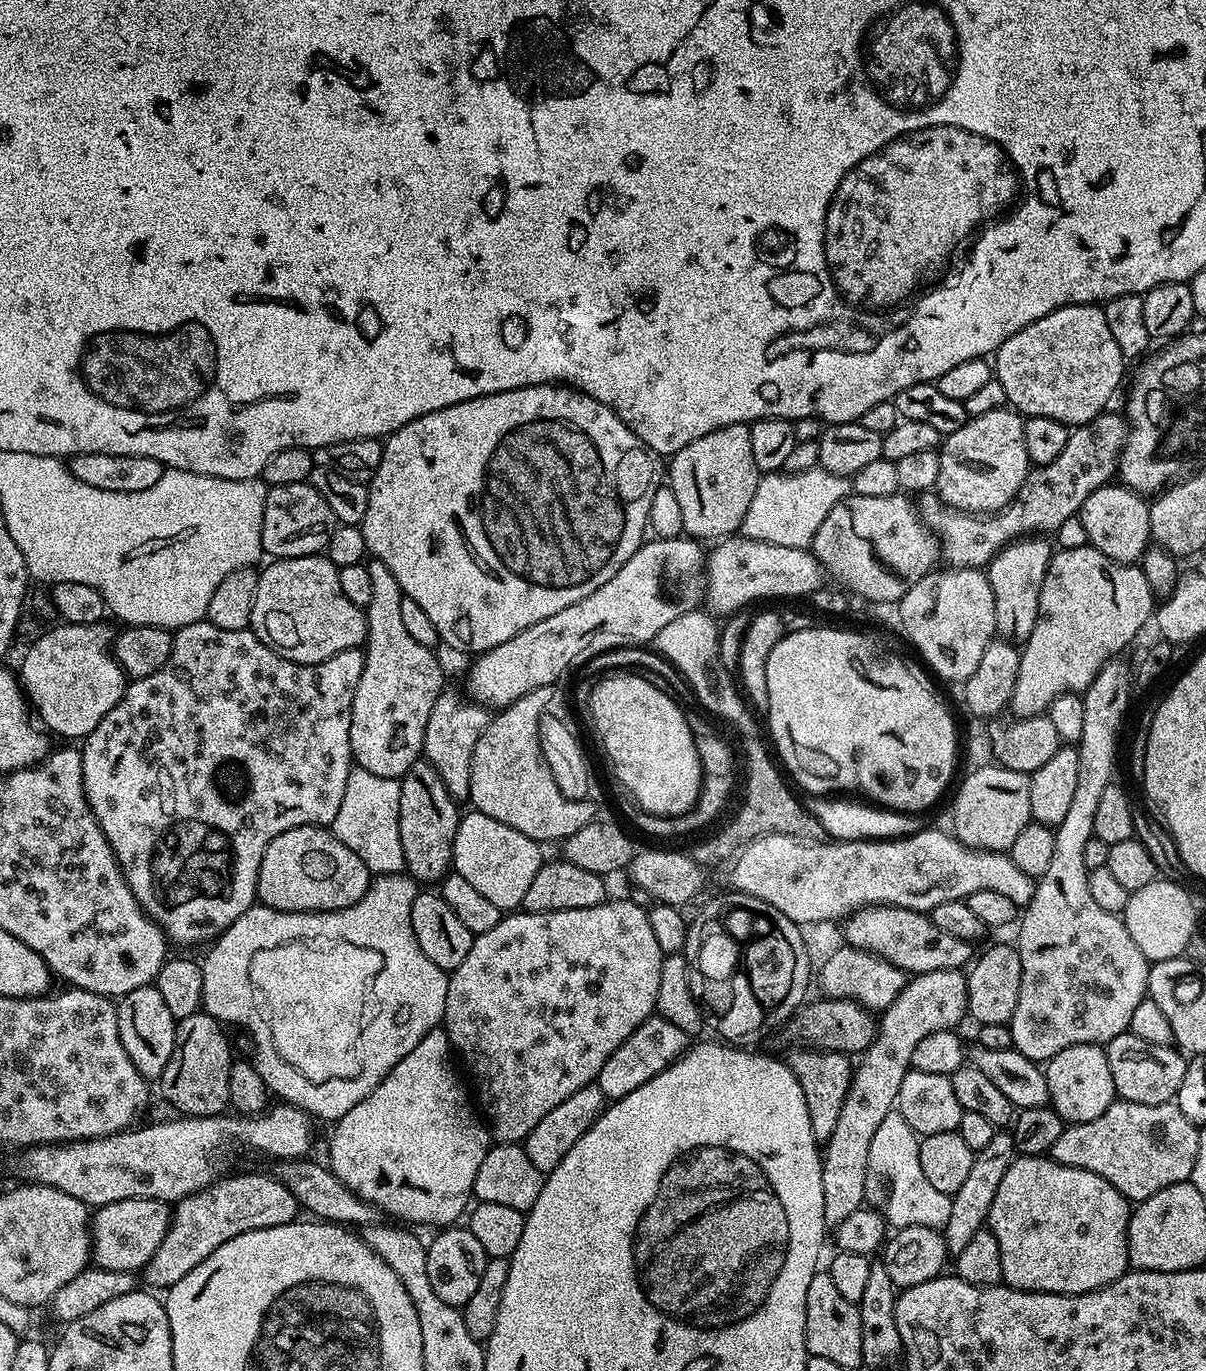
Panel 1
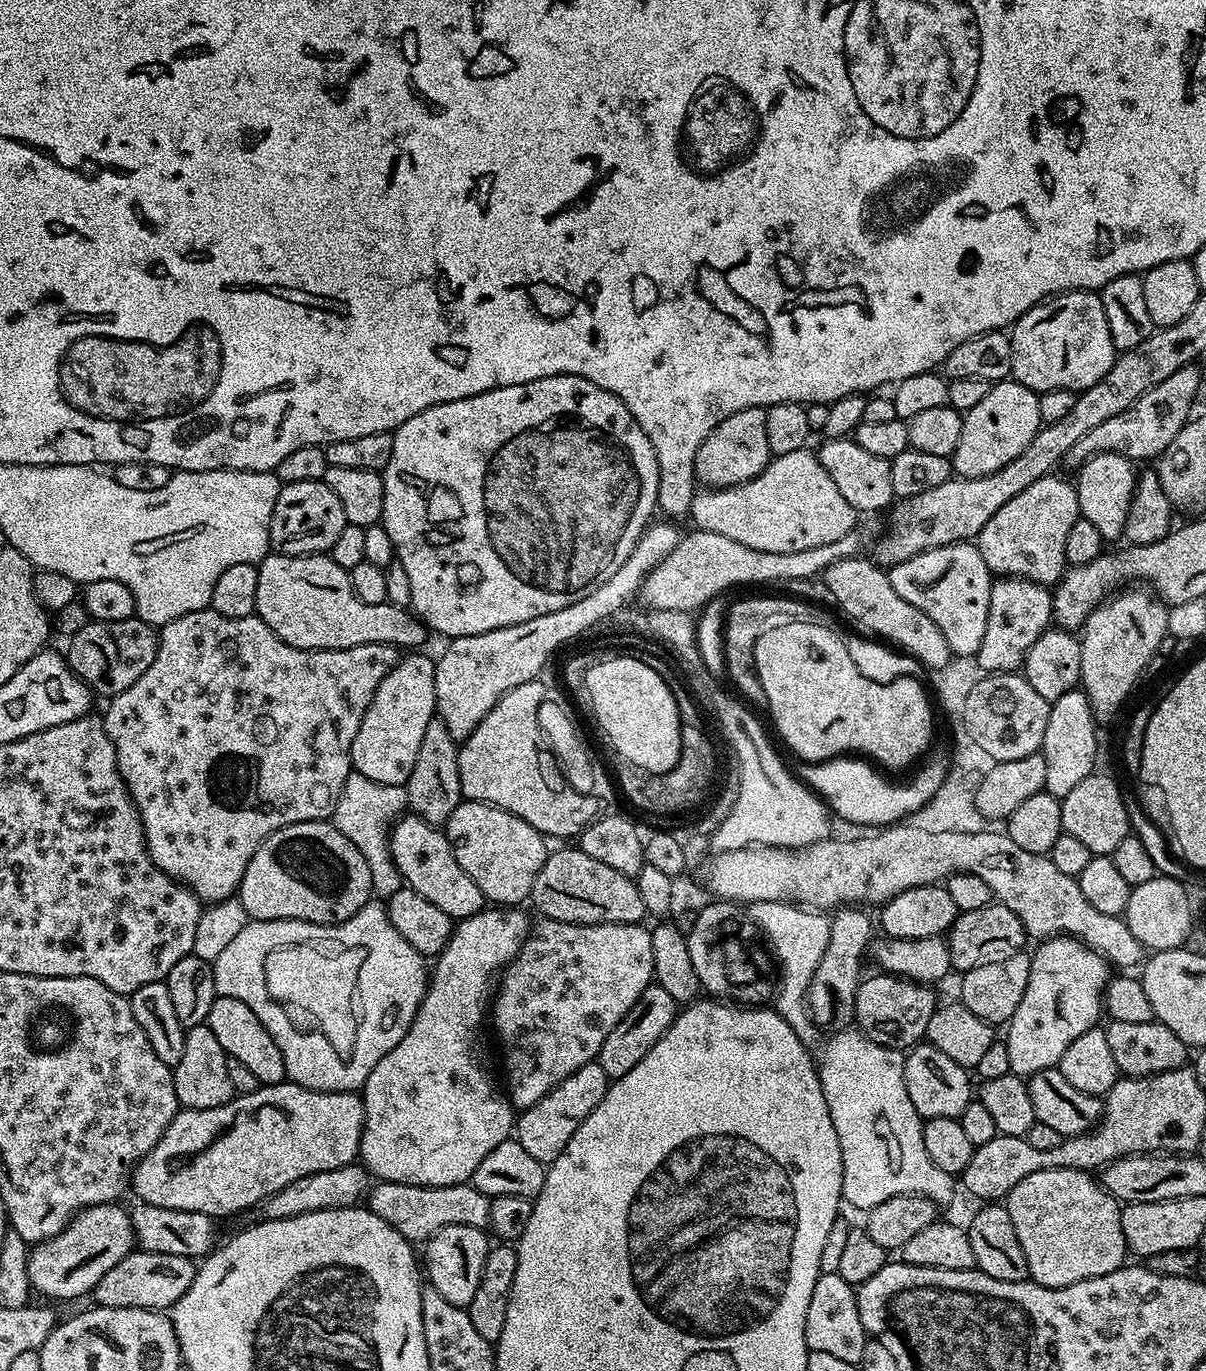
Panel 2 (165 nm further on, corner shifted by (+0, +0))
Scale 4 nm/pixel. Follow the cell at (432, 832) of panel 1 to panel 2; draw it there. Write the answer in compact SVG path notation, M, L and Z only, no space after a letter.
M433 718L430 726L426 726L426 734L422 734L422 746L418 746L418 758L414 758L414 770L410 770L406 785L407 807L428 824L443 825L462 803L458 774L459 757L458 741L446 728L446 722Z

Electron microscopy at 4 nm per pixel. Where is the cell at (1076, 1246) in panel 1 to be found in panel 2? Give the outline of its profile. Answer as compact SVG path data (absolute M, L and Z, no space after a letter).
M1047 1168L1022 1178L1022 1182L1008 1192L1006 1207L1010 1222L1014 1222L1018 1242L1022 1242L1022 1254L1026 1254L1031 1283L1065 1288L1074 1282L1098 1278L1125 1267L1124 1256L1129 1255L1129 1250L1122 1234L1121 1201L1115 1200L1103 1183L1096 1181L1095 1184L1088 1176L1091 1175L1079 1168Z

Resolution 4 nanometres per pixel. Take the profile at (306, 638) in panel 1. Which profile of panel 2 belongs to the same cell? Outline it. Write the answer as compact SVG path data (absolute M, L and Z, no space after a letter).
M269 554L258 565L258 598L255 615L260 617L282 642L295 648L310 648L317 652L322 650L342 650L363 644L390 644L404 650L416 650L427 636L429 629L423 620L417 618L408 608L400 608L387 602L371 604L362 602L354 594L354 586L349 569L335 564L328 554L310 556L282 556Z

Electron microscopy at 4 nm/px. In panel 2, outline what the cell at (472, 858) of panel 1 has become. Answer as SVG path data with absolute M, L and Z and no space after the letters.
M464 800L450 814L446 822L446 835L450 846L454 850L454 858L466 874L482 890L485 901L496 906L520 906L531 897L534 878L538 878L538 870L542 870L542 862L547 858L550 851L546 846L545 837L540 835L534 826L522 822L514 814L510 814L501 808L495 808L492 804L480 804L476 800Z

